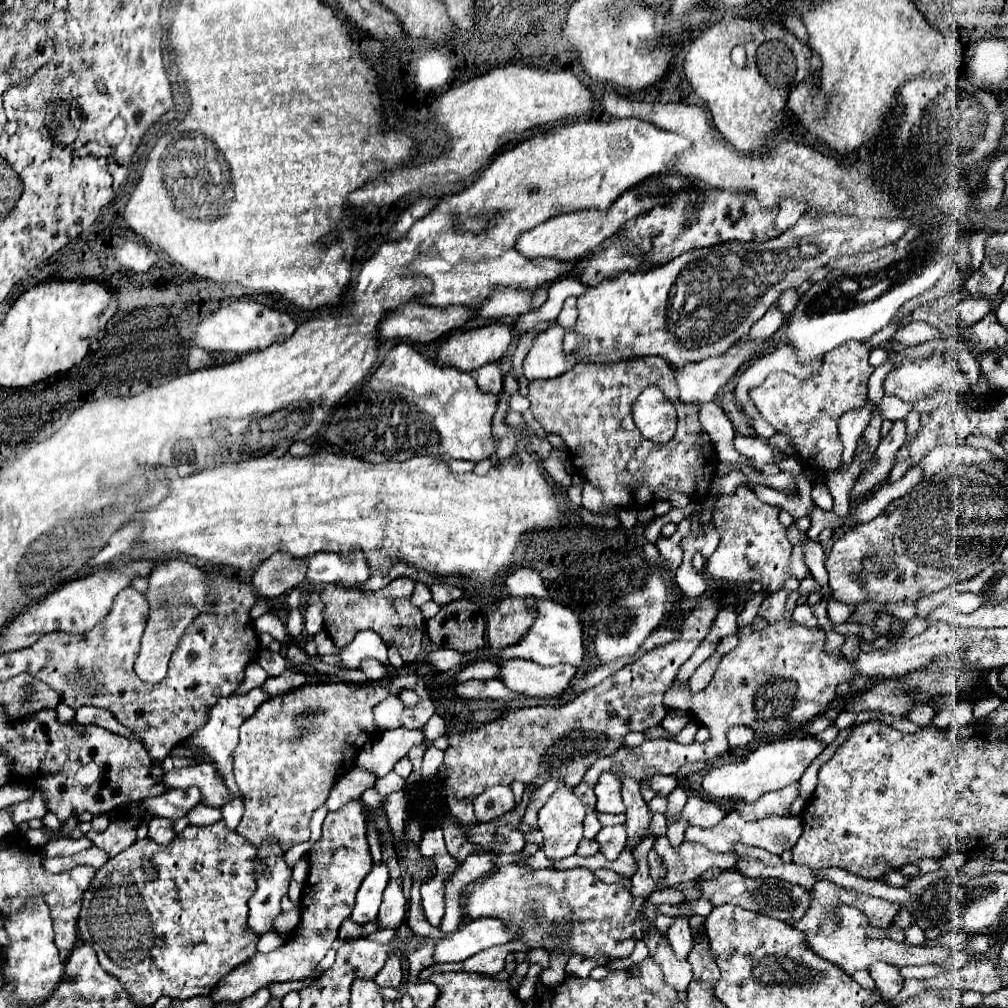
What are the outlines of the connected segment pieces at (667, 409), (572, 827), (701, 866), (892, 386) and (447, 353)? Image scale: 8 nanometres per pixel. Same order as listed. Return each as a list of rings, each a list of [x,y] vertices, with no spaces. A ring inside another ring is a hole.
[[[656,385],[646,387],[632,409],[634,423],[640,433],[656,443],[666,443],[676,433],[676,411],[674,405],[664,397]]]
[[[562,783],[538,811],[538,827],[544,833],[546,857],[562,859],[574,855],[582,841],[586,805],[576,797],[574,787]]]
[[[658,837],[652,851],[662,857],[662,865],[668,871],[663,879],[655,879],[660,891],[682,881],[696,881],[712,867],[726,871],[736,865],[732,853],[712,853],[710,849],[704,849],[704,845],[696,843],[682,843],[678,849],[672,849],[666,837]]]
[[[930,355],[914,361],[902,361],[886,375],[884,391],[904,401],[918,401],[940,389],[944,359],[942,355]]]
[[[488,323],[458,331],[440,347],[438,361],[470,373],[486,363],[498,361],[506,353],[510,341],[512,327],[506,323]]]

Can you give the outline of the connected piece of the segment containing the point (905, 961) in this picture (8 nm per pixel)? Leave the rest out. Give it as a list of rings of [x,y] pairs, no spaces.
[[[838,905],[836,909],[832,909],[832,917],[836,917],[838,921],[838,929],[830,935],[824,935],[822,931],[804,931],[804,937],[806,937],[806,945],[816,953],[820,955],[822,959],[838,965],[842,971],[846,971],[848,975],[852,975],[854,971],[858,969],[868,969],[868,965],[872,961],[884,961],[888,965],[896,965],[896,967],[906,967],[906,965],[926,965],[926,963],[932,963],[932,965],[944,965],[948,969],[960,965],[964,967],[968,961],[972,961],[974,957],[968,955],[968,953],[960,953],[960,957],[952,963],[952,955],[954,955],[954,949],[950,947],[932,947],[932,945],[924,945],[924,947],[916,947],[916,945],[910,945],[906,941],[894,941],[894,939],[872,939],[868,937],[868,929],[870,929],[870,921],[868,917],[864,917],[864,913],[860,913],[856,907],[852,905]]]

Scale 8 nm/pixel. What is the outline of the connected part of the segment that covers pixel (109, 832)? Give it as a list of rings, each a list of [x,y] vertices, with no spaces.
[[[114,821],[108,825],[108,829],[104,833],[96,833],[96,831],[88,831],[86,837],[90,837],[90,841],[106,851],[110,857],[118,855],[120,851],[128,849],[134,841],[136,841],[136,825],[132,821]]]

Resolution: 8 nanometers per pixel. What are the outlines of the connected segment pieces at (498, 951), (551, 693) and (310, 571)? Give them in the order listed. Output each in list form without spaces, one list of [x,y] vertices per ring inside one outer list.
[[[512,941],[504,945],[498,945],[480,951],[472,959],[466,959],[459,963],[443,963],[424,969],[418,976],[418,982],[424,983],[435,972],[468,971],[468,973],[482,973],[492,975],[504,969],[504,959],[510,952],[530,952],[531,949],[522,941]]]
[[[502,659],[498,663],[496,679],[500,679],[510,691],[552,699],[570,687],[574,673],[576,667],[572,665],[540,667],[524,659]]]
[[[354,549],[348,557],[340,557],[336,553],[314,553],[312,557],[306,557],[304,563],[306,579],[312,583],[360,583],[370,577],[370,569],[360,549]]]

